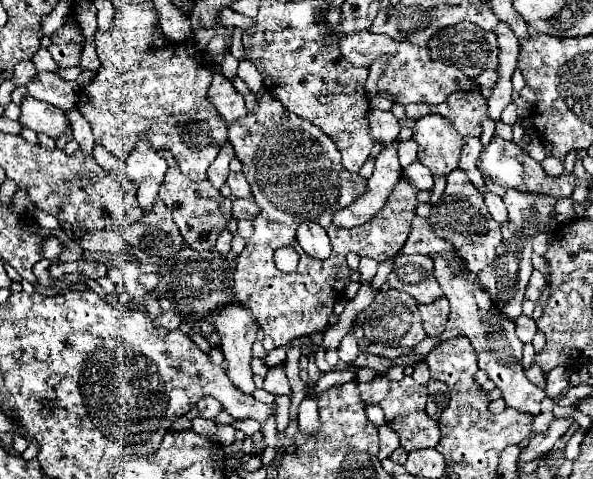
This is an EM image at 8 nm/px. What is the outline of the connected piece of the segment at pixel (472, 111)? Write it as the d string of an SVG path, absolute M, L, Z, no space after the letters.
M459 89L457 93L449 95L447 101L441 105L427 105L427 103L417 103L417 105L405 105L405 115L413 121L425 115L441 115L449 119L451 127L461 133L461 135L481 135L481 125L479 119L481 115L487 115L487 99L479 91L463 91Z

